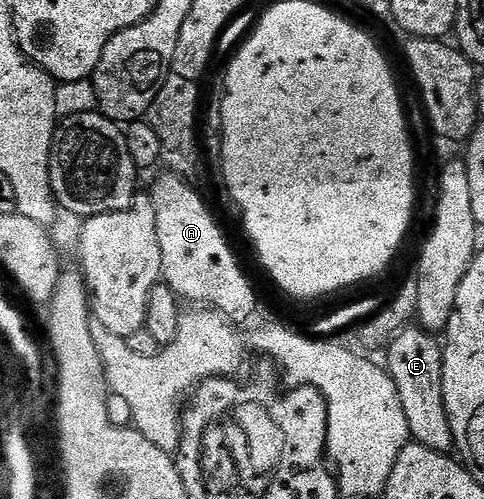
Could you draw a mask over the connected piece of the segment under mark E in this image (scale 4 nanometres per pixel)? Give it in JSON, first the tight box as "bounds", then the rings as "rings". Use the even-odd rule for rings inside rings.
{"bounds":[383,329,455,454],"rings":[[[404,329],[385,350],[383,365],[389,370],[389,377],[395,383],[395,391],[399,391],[399,403],[403,403],[403,415],[407,415],[410,438],[418,445],[431,447],[431,451],[452,454],[455,449],[453,432],[443,399],[442,342],[426,329]]]}

